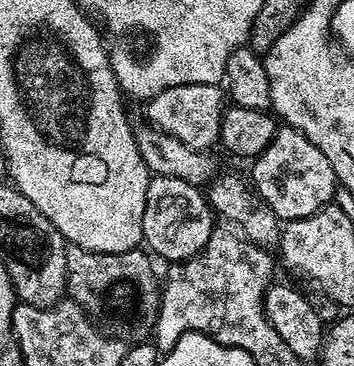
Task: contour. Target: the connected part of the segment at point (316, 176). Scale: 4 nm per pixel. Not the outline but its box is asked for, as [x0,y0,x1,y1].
[249,126,337,221]

